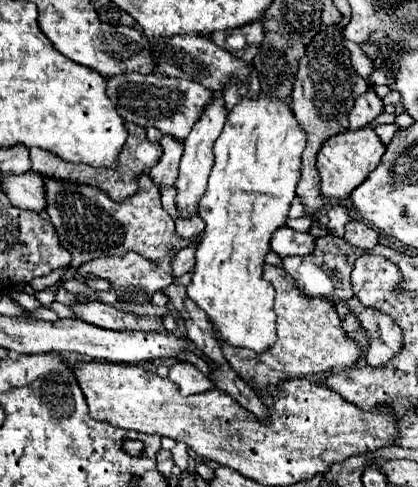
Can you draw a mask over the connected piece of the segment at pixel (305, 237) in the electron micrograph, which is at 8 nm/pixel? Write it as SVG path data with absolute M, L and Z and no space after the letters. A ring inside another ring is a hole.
M284 226L272 238L272 252L276 252L280 258L308 256L314 252L314 238L308 232L296 232Z

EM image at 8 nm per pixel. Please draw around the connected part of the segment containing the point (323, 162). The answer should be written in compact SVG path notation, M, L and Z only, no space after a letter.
M364 128L356 132L346 130L340 136L332 136L332 140L326 140L324 148L318 154L318 164L316 164L322 176L322 194L336 202L346 200L352 194L352 190L360 186L366 180L366 176L378 166L384 148L386 146L380 142L380 138L372 128Z

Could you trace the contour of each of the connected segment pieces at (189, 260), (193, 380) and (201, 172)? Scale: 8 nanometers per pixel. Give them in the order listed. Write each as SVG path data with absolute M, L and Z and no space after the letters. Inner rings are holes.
M190 244L188 248L184 248L184 250L180 250L174 258L172 258L172 262L170 262L170 268L172 268L172 276L174 278L178 278L178 276L182 276L182 274L186 274L186 272L190 272L192 268L194 268L194 252L196 252L196 244Z
M176 362L170 368L168 378L178 386L178 392L182 396L192 396L192 394L202 394L212 390L212 382L192 364L188 362Z
M214 92L212 104L204 110L204 116L200 116L200 120L194 124L188 140L184 142L184 154L180 160L180 172L178 172L178 180L176 180L176 198L174 198L174 206L178 208L178 214L182 218L190 218L190 216L198 214L198 202L206 192L206 180L208 180L212 164L214 164L212 146L214 146L216 138L220 136L224 122L226 122L226 112L224 112L224 104L220 104L220 96L222 96L222 92Z

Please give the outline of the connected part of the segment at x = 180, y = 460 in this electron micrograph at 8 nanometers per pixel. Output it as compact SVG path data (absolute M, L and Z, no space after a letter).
M177 442L176 446L171 450L175 464L182 470L186 471L189 463L188 447L183 442Z

